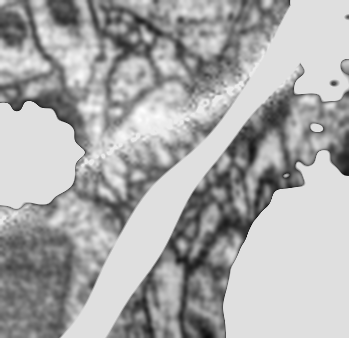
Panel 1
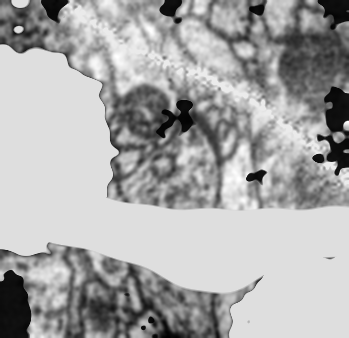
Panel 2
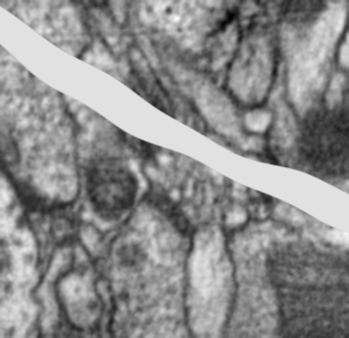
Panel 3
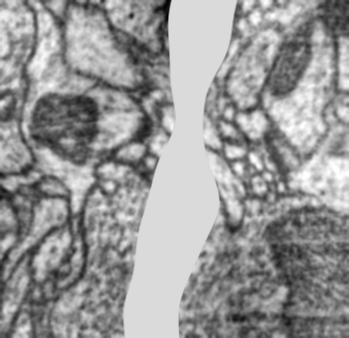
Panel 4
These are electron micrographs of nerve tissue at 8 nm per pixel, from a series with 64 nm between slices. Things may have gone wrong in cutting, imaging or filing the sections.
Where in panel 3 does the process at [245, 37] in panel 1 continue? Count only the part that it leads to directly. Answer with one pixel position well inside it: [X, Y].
[118, 40]

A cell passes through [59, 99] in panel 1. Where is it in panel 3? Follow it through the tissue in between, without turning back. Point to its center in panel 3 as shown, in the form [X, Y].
[339, 156]

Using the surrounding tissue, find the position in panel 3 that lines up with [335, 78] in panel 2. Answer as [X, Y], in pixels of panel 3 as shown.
[346, 160]

